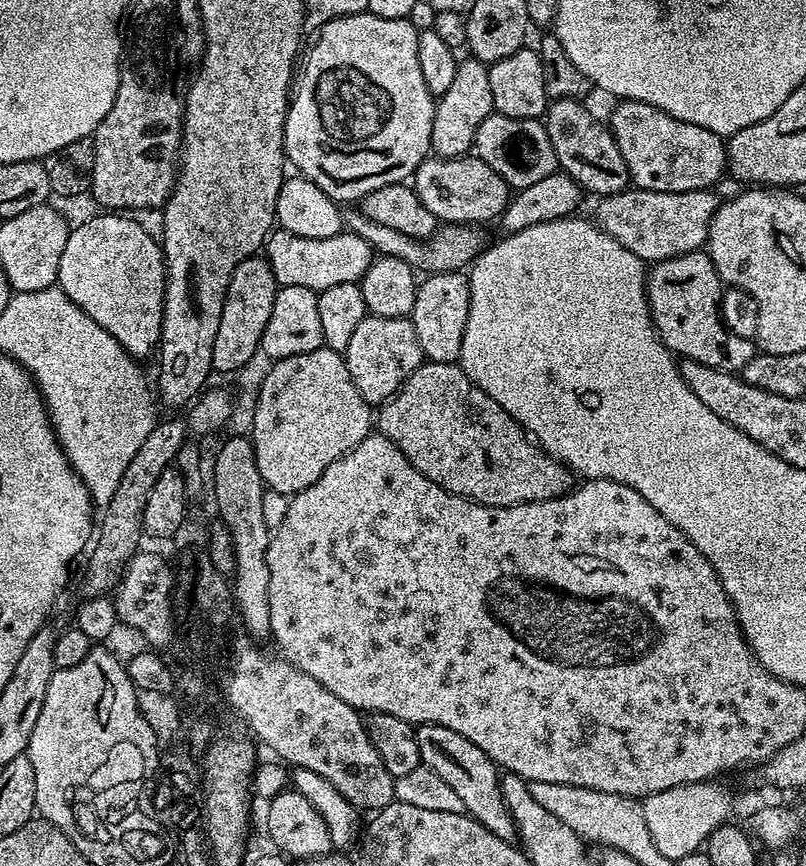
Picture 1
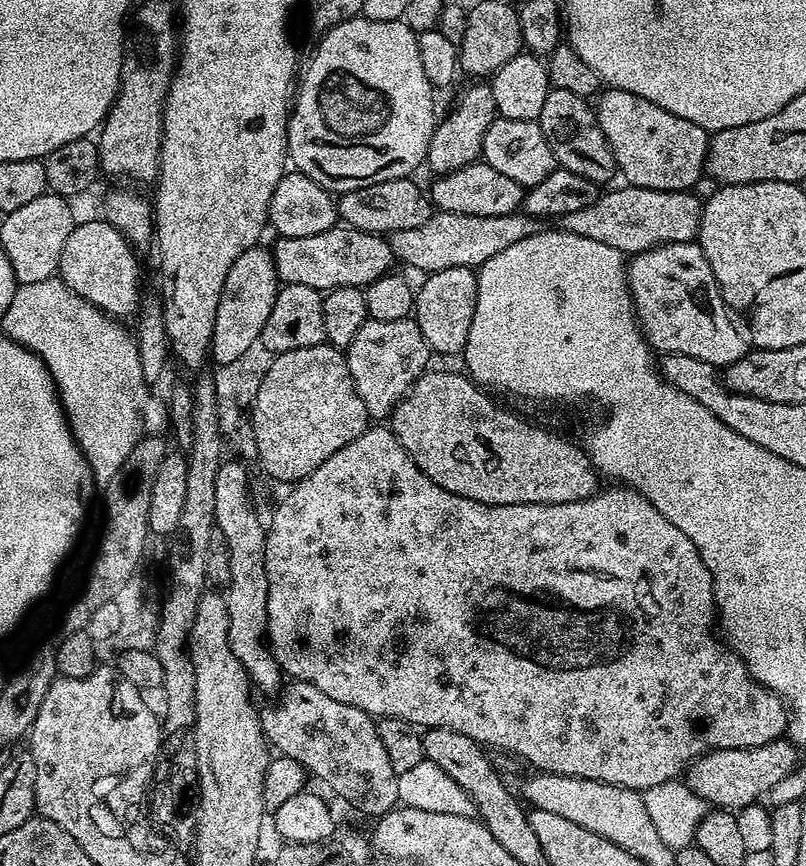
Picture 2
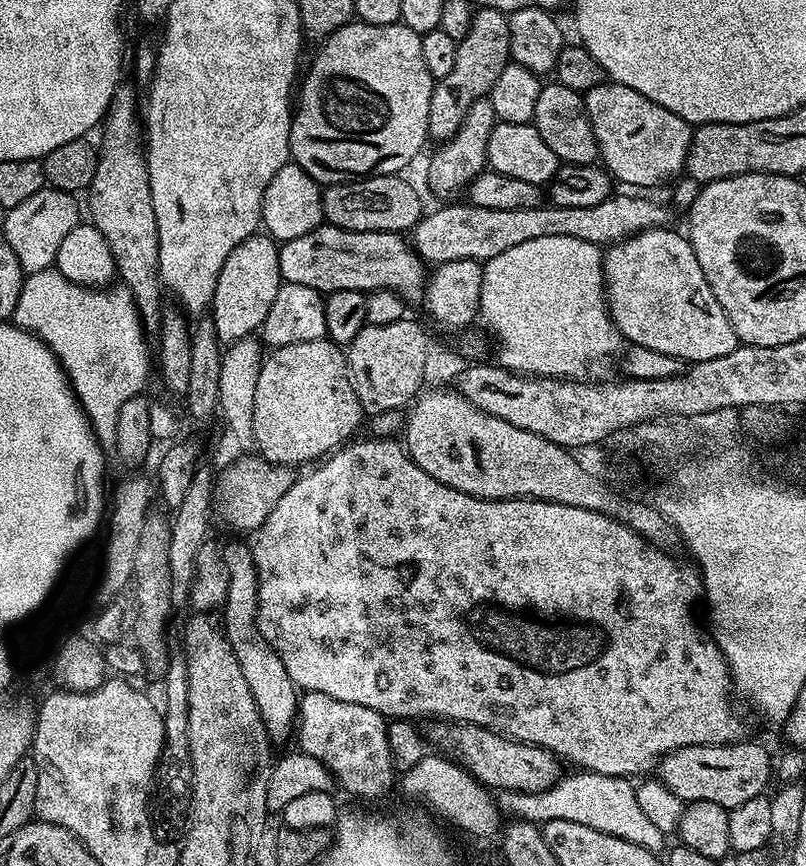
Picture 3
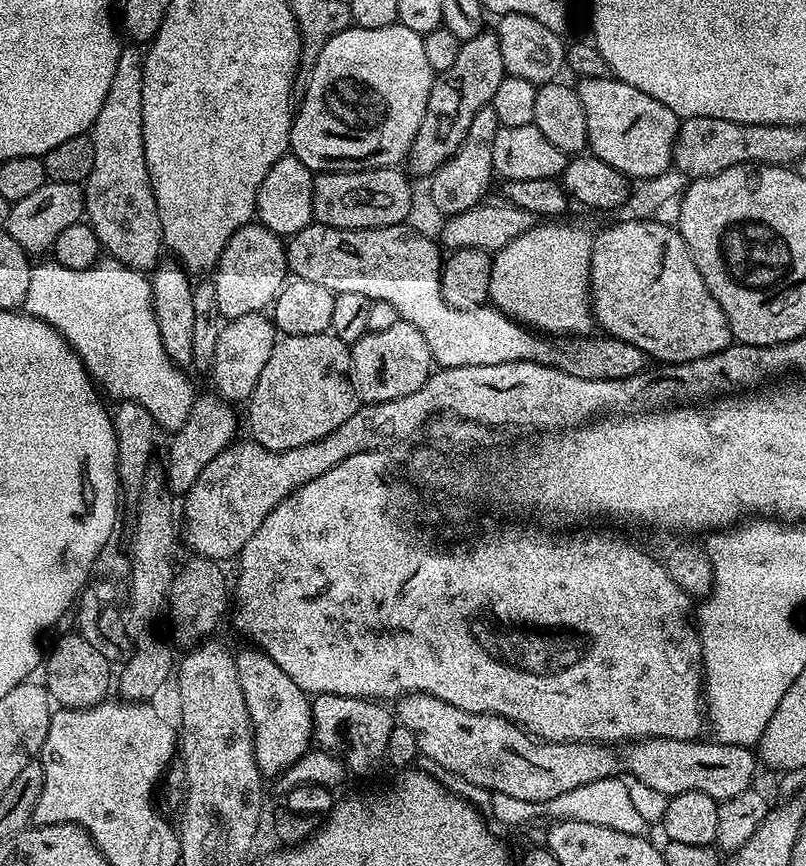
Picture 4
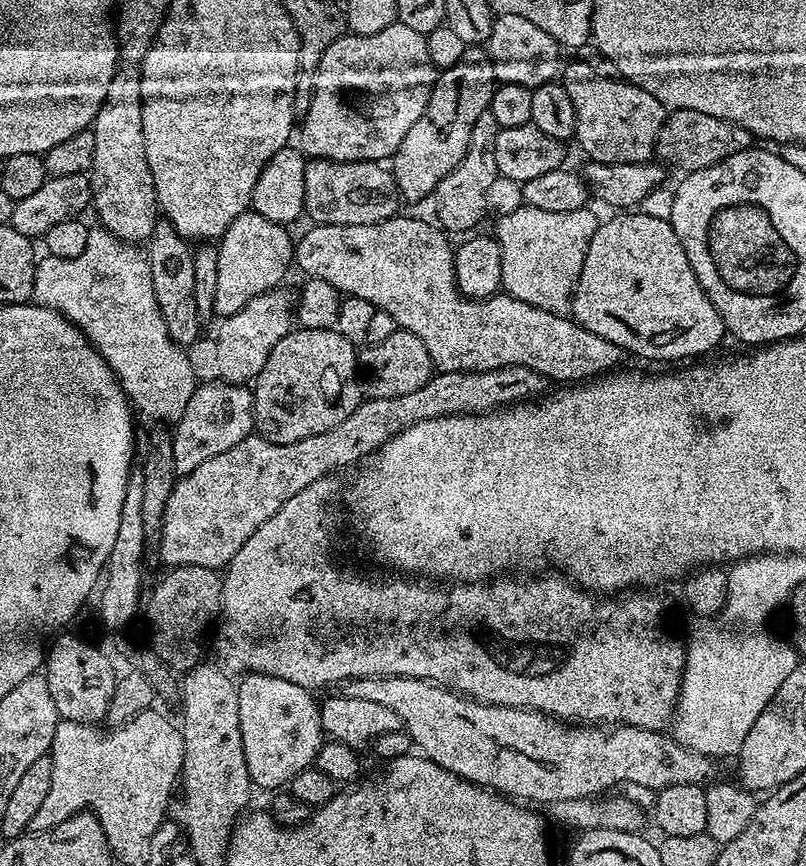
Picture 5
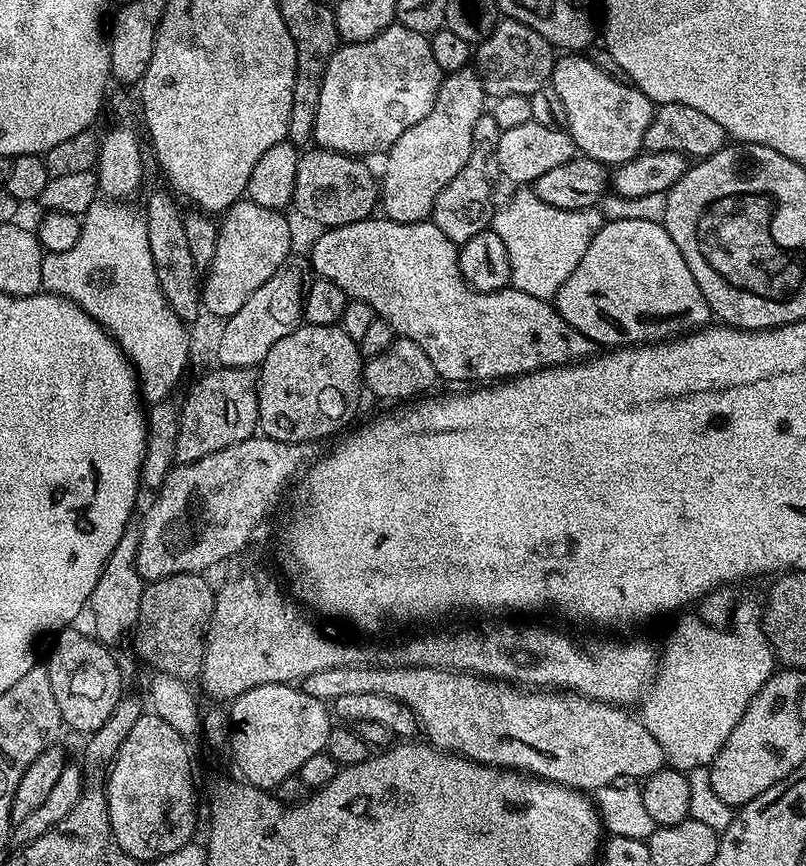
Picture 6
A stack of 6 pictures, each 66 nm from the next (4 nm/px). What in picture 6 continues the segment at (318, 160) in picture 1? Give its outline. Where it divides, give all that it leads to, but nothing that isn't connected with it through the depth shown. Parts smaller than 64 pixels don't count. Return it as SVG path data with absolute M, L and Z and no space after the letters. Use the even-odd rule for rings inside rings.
M398 22L382 34L378 34L366 42L358 42L357 44L341 43L340 47L336 49L336 52L330 58L330 62L324 71L322 94L318 98L318 118L314 122L312 140L321 148L329 148L335 152L345 152L348 156L357 158L368 158L371 152L381 151L380 153L383 153L391 148L394 142L398 142L398 138L402 138L402 134L406 134L406 130L410 130L410 126L414 126L414 122L422 122L422 118L426 118L426 114L430 114L430 106L434 106L441 79L442 73L438 62L434 62L434 54L430 50L429 37L409 28L404 28Z

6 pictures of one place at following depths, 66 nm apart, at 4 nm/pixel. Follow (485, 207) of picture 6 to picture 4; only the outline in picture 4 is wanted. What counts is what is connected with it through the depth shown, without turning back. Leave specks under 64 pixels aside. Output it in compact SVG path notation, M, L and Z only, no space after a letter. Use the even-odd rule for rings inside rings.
M491 106L478 110L474 114L474 122L470 122L470 130L466 130L466 138L462 146L446 163L427 181L428 192L432 195L432 204L441 212L441 217L457 216L466 210L475 208L485 199L488 187L494 181L494 138L500 129L498 114L494 114Z

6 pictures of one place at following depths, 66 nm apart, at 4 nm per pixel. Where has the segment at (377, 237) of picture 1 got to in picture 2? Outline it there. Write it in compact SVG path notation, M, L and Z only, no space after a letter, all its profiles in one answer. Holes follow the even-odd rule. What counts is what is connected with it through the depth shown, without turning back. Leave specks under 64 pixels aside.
M433 211L432 217L422 226L414 226L414 230L398 230L387 237L388 245L392 248L393 257L412 268L417 268L420 274L450 270L450 266L466 266L473 270L479 269L494 254L502 254L514 242L522 242L522 238L530 238L535 232L541 231L541 221L535 216L511 212L505 216L479 216L478 214L454 214L453 212Z

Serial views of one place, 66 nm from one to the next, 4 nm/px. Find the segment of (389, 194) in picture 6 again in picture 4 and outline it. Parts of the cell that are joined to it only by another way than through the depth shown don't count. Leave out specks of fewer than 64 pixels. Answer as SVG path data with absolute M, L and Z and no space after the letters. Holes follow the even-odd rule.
M482 31L461 43L454 66L439 73L432 81L422 126L418 126L412 150L406 157L418 175L427 177L436 172L456 153L466 138L466 130L470 130L470 122L474 122L474 114L491 105L494 90L498 90L498 82L502 82L505 75L500 37L495 31Z

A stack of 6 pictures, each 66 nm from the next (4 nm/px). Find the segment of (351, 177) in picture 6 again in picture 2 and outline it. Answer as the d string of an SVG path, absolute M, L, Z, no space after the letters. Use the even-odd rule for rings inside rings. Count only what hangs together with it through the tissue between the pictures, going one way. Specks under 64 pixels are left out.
M415 179L391 180L362 186L358 190L339 193L336 210L339 219L349 228L363 232L391 234L398 230L414 230L432 217L434 205L424 192L415 184Z

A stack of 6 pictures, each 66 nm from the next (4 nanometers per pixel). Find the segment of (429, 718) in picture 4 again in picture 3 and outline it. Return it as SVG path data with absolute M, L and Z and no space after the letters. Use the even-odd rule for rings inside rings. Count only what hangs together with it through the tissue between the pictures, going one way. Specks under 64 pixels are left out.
M456 724L453 727L453 732L448 736L448 744L452 748L457 748L460 751L459 759L462 761L463 767L467 769L469 775L473 776L474 779L479 780L481 784L484 785L485 788L489 790L499 790L499 791L518 791L518 792L538 792L544 791L548 787L554 786L555 783L559 782L562 777L562 771L560 771L560 767L562 767L561 761L556 757L552 752L547 752L545 748L535 748L533 744L520 744L517 740L511 740L508 736L505 736L498 732L492 732L489 728L479 728L478 726L474 726L473 724Z

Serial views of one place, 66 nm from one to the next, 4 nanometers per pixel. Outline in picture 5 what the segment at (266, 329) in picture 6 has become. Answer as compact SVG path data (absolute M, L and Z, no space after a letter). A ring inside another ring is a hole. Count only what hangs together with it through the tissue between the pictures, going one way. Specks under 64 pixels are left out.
M280 290L264 292L251 299L238 312L225 317L216 336L214 362L220 374L219 379L225 383L246 384L253 381L265 366L270 351L292 330L294 308L291 299Z

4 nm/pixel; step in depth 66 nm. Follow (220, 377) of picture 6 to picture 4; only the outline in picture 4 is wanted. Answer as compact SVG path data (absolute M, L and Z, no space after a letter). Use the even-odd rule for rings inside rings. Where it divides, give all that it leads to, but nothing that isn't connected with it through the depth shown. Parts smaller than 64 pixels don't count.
M197 395L194 406L190 410L190 418L186 418L186 426L178 430L171 437L172 445L168 448L168 464L166 471L168 473L168 485L173 493L186 494L190 486L202 474L202 470L222 450L226 450L228 445L237 439L236 436L236 412L235 407L229 401L221 398L219 395L204 396Z

